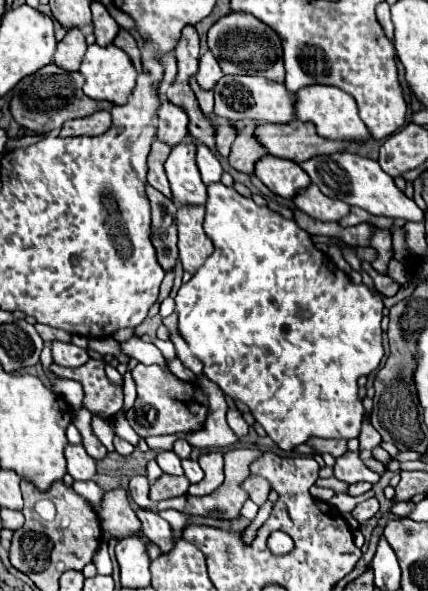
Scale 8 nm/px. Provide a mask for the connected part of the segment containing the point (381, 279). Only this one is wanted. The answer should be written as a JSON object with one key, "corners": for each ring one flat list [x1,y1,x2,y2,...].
{"corners":[[363,262,361,268,363,268,363,272,367,272,367,274,373,278,375,288,377,288,381,294,385,294,385,296,393,296,393,294,401,288,401,286,399,286,395,280,391,280,389,276,385,276,385,274,377,274,377,270,373,270,367,262]]}

